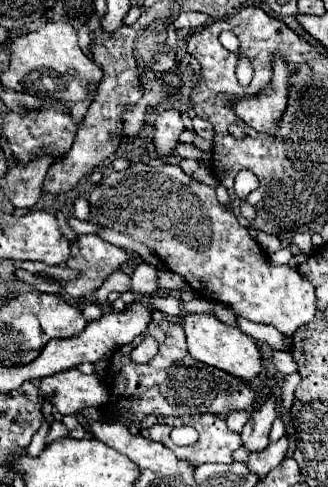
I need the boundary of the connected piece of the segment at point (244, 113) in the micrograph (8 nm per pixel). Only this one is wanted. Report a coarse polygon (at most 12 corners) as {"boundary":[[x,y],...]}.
{"boundary":[[276,60],[274,78],[234,112],[258,132],[276,132],[286,108],[288,70]]}

